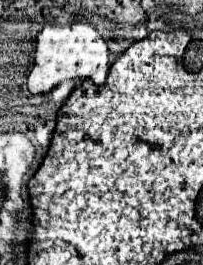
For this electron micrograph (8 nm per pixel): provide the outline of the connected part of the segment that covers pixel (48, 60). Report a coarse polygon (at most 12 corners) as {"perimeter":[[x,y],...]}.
{"perimeter":[[47,23],[37,35],[31,93],[65,79],[103,85],[105,39],[89,23]]}

